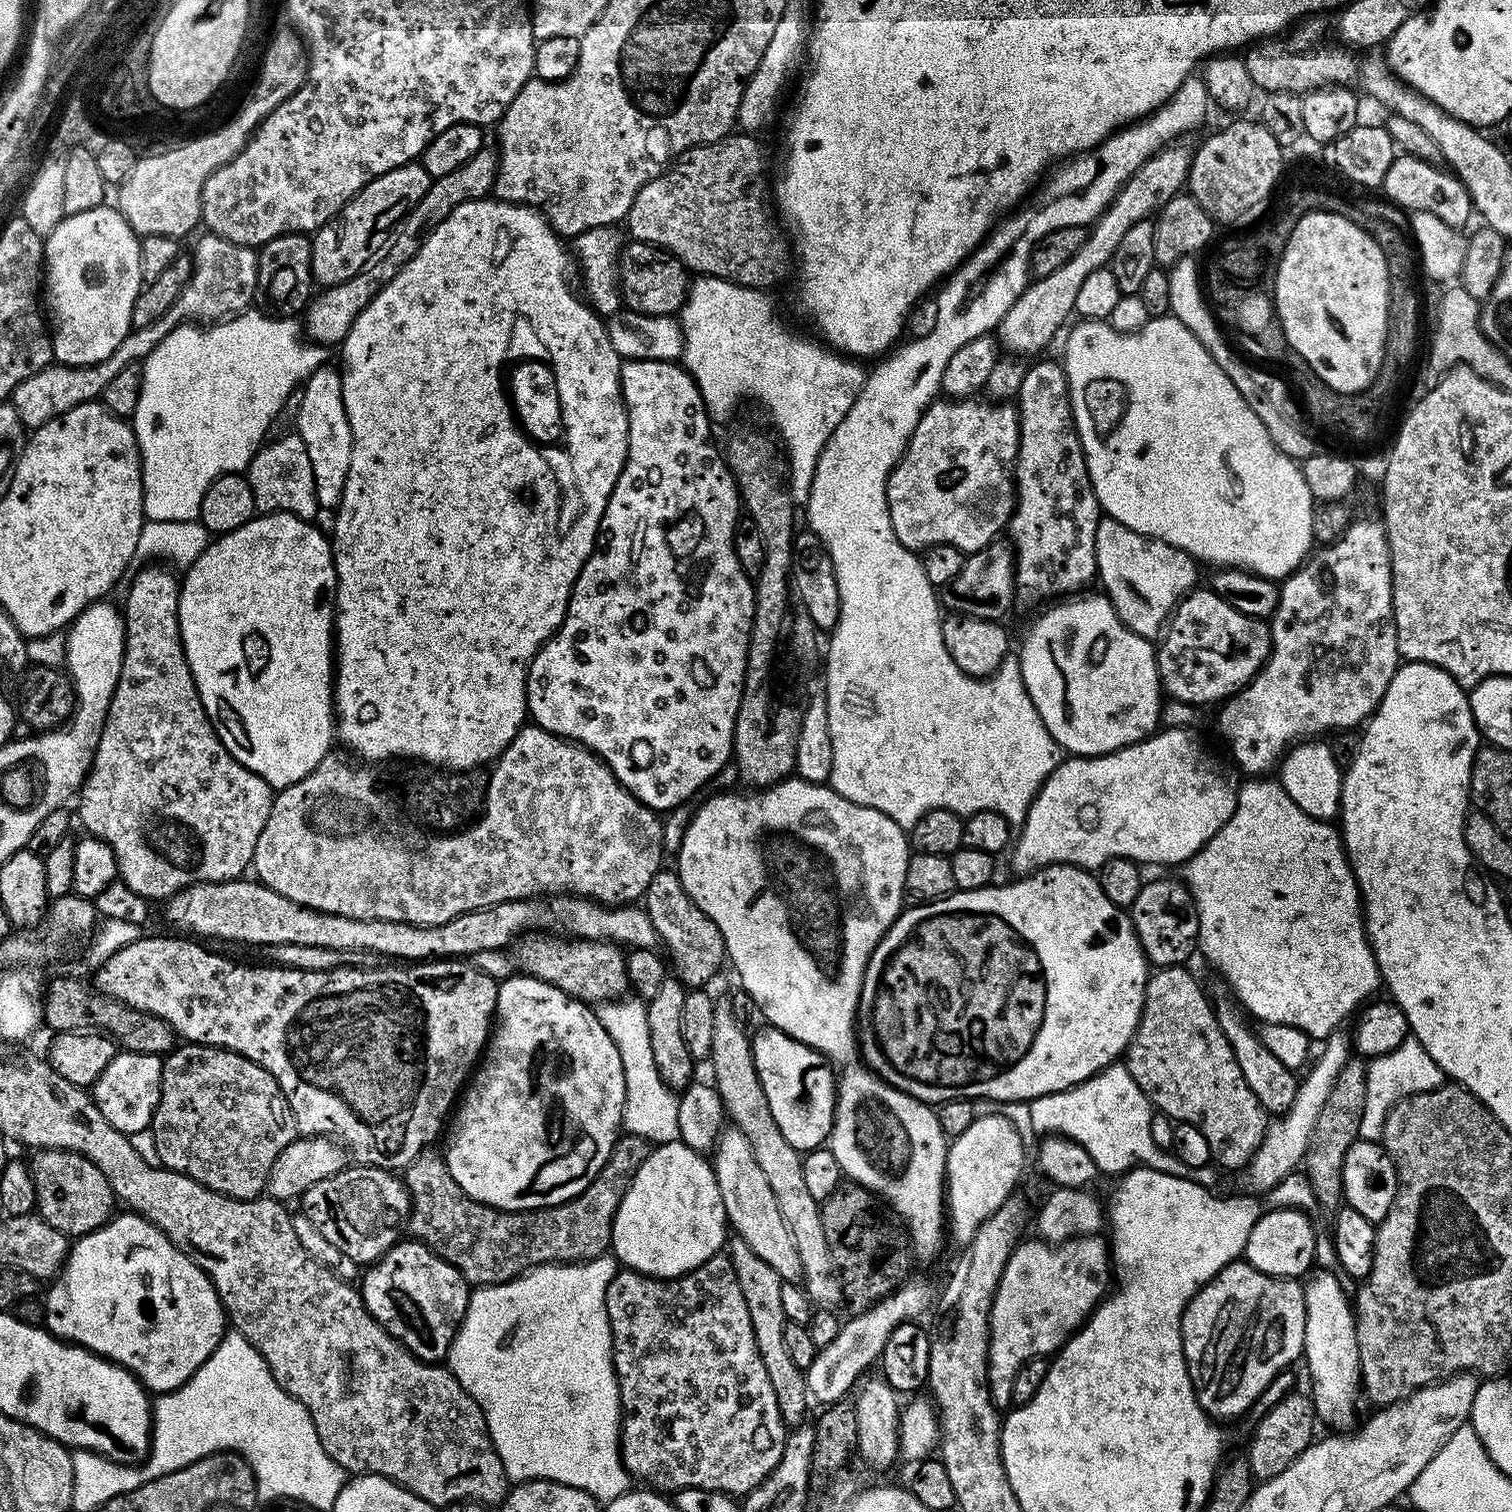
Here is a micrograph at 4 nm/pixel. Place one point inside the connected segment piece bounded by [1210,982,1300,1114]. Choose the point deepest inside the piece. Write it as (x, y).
(1275, 1086)

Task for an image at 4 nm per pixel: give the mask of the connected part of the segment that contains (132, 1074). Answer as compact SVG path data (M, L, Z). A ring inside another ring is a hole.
M120 1050L110 1066L102 1070L90 1089L90 1095L98 1110L102 1110L102 1118L106 1118L114 1130L132 1138L135 1137L135 1132L147 1133L151 1129L154 1110L160 1097L163 1065L163 1059L154 1054L134 1054Z

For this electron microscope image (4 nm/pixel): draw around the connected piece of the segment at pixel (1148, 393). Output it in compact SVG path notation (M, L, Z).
M1171 314L1149 319L1147 326L1137 332L1117 332L1111 324L1103 320L1081 319L1076 323L1080 324L1071 325L1072 333L1064 344L1062 363L1068 379L1074 422L1084 447L1084 455L1088 458L1090 482L1094 486L1094 494L1101 509L1118 522L1122 522L1122 526L1138 534L1182 549L1201 565L1216 564L1212 566L1217 569L1243 568L1246 572L1255 572L1258 576L1266 576L1269 580L1277 582L1292 575L1314 548L1314 501L1310 494L1310 486L1306 486L1303 467L1286 454L1282 454L1278 446L1274 446L1262 418L1258 418L1258 414L1250 410L1242 394L1238 394L1234 382L1226 378L1224 371L1216 365L1214 358L1202 346L1202 342L1198 342L1198 338L1194 338L1194 334L1190 334L1190 330L1186 330L1186 326L1182 326L1182 322L1178 322Z

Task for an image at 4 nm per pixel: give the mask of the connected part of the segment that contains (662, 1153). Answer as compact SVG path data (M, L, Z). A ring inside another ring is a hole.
M675 1140L669 1144L655 1145L651 1149L649 1157L638 1166L637 1173L634 1174L633 1181L630 1182L630 1186L626 1190L625 1196L617 1208L617 1212L614 1214L612 1224L610 1252L625 1269L641 1272L644 1276L655 1276L657 1280L673 1280L676 1276L684 1276L687 1272L693 1272L695 1268L702 1266L702 1262L706 1262L710 1257L717 1255L725 1247L726 1235L724 1236L724 1228L726 1232L726 1217L724 1207L722 1206L722 1194L718 1194L716 1169L709 1161L707 1164L704 1160L707 1159L701 1153L690 1150L690 1146L686 1146L685 1144L681 1144L679 1140Z

